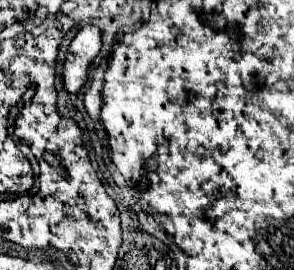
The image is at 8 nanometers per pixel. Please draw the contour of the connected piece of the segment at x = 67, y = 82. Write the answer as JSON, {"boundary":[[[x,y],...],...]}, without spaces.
{"boundary":[[[83,26],[77,36],[69,44],[69,52],[63,62],[63,88],[71,94],[79,92],[79,88],[87,80],[87,68],[91,60],[101,50],[101,32],[97,26]]]}

